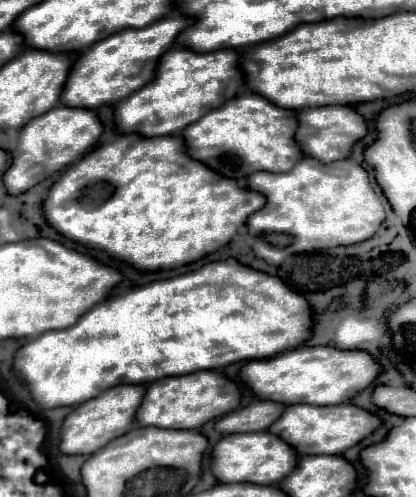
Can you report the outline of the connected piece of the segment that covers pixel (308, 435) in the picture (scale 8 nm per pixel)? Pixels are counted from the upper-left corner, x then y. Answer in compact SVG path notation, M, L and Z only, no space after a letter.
M349 402L337 404L337 406L295 406L293 404L293 406L285 408L283 416L269 428L269 432L287 440L291 446L297 448L299 454L343 454L345 450L353 448L355 444L359 444L361 440L371 436L371 432L375 432L381 424L383 424L383 420L377 414L371 414Z

